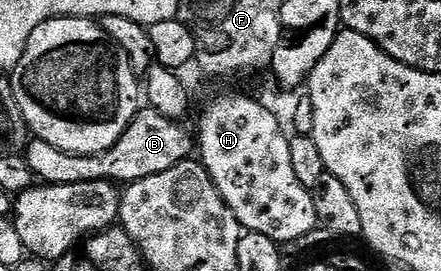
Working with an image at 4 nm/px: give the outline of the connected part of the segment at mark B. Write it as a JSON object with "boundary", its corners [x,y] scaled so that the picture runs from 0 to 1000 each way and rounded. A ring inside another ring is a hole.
{"boundary":[[[331,391],[313,410],[263,539],[227,568],[163,568],[77,509],[59,535],[54,572],[63,613],[98,683],[166,686],[172,675],[247,664],[259,683],[283,686],[306,679],[317,657],[345,657],[345,642],[365,642],[370,627],[390,627],[390,613],[433,587],[444,517],[422,465],[401,443],[372,435],[372,421]]]}

